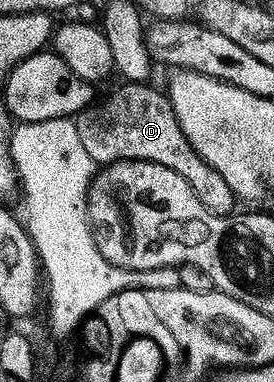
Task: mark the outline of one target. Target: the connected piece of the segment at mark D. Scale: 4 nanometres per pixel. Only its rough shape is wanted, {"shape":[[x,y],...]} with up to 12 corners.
{"shape":[[125,81],[75,116],[94,163],[167,165],[211,213],[227,181],[195,153],[169,103]]}

